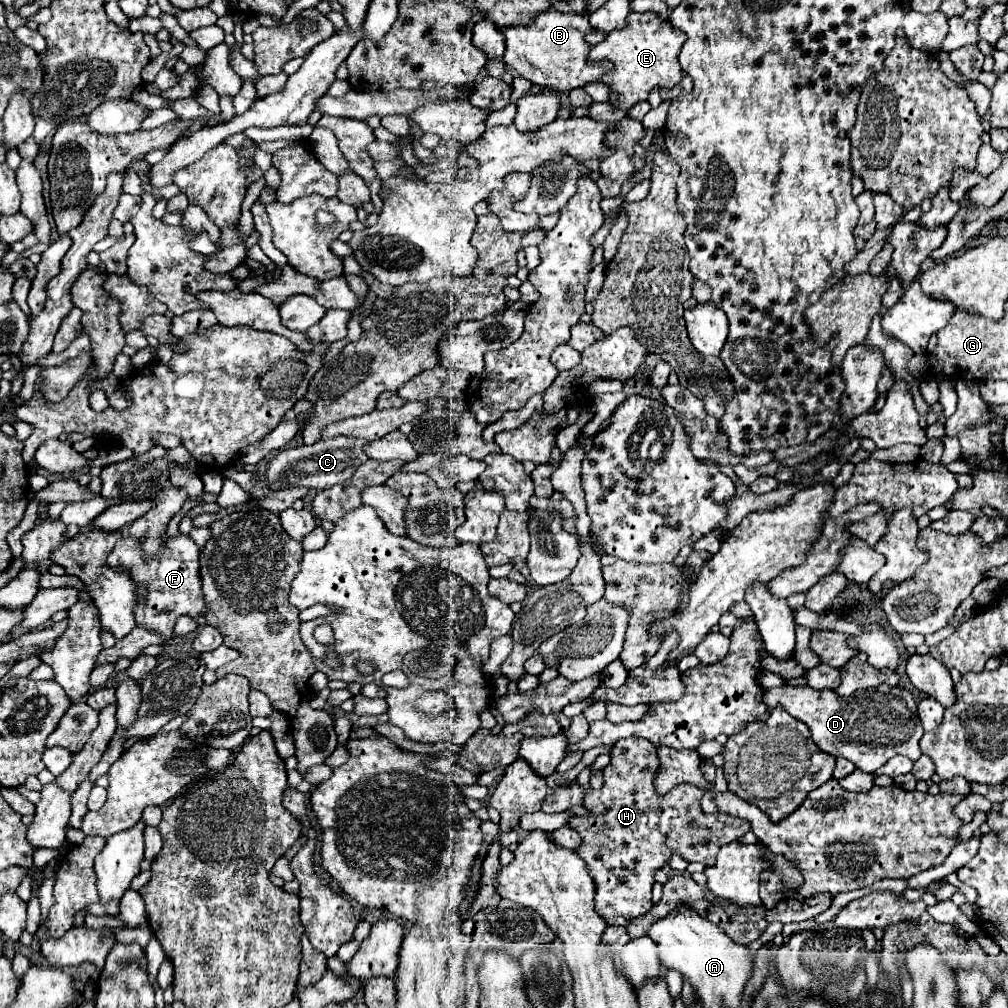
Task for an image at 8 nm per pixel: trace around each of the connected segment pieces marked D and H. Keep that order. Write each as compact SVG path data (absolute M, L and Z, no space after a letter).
M785 685L767 689L763 699L769 709L781 705L791 717L803 721L811 729L811 739L821 751L833 757L845 757L865 773L873 773L895 755L905 755L911 761L921 755L919 739L925 731L917 715L917 703L913 695L901 687L879 685L875 691L859 691L853 697L841 697L835 691L815 691L809 685Z
M621 739L613 747L611 763L603 769L603 787L599 791L587 793L583 799L583 807L589 811L589 815L573 815L567 821L567 827L575 829L581 835L581 845L575 849L575 853L587 863L589 875L595 881L595 913L605 919L607 925L623 925L627 923L627 919L639 917L653 907L653 875L657 869L669 863L671 853L681 853L681 857L689 863L697 861L705 867L713 867L719 847L723 843L739 839L749 831L747 823L733 815L719 815L719 811L713 815L705 815L699 807L699 799L703 797L703 793L697 791L697 787L679 785L673 787L673 791L667 795L655 795L653 777L657 769L659 757L653 743L647 743L645 739Z

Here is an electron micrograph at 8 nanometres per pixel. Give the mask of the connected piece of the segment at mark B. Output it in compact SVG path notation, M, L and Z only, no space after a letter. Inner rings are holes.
M543 11L539 13L531 25L513 25L513 27L499 27L505 35L505 63L517 71L521 77L529 79L543 89L551 89L557 93L569 93L571 89L585 87L587 83L601 81L613 67L609 61L587 61L589 43L585 41L585 33L591 29L587 15L571 15L571 13L557 13L557 11Z

